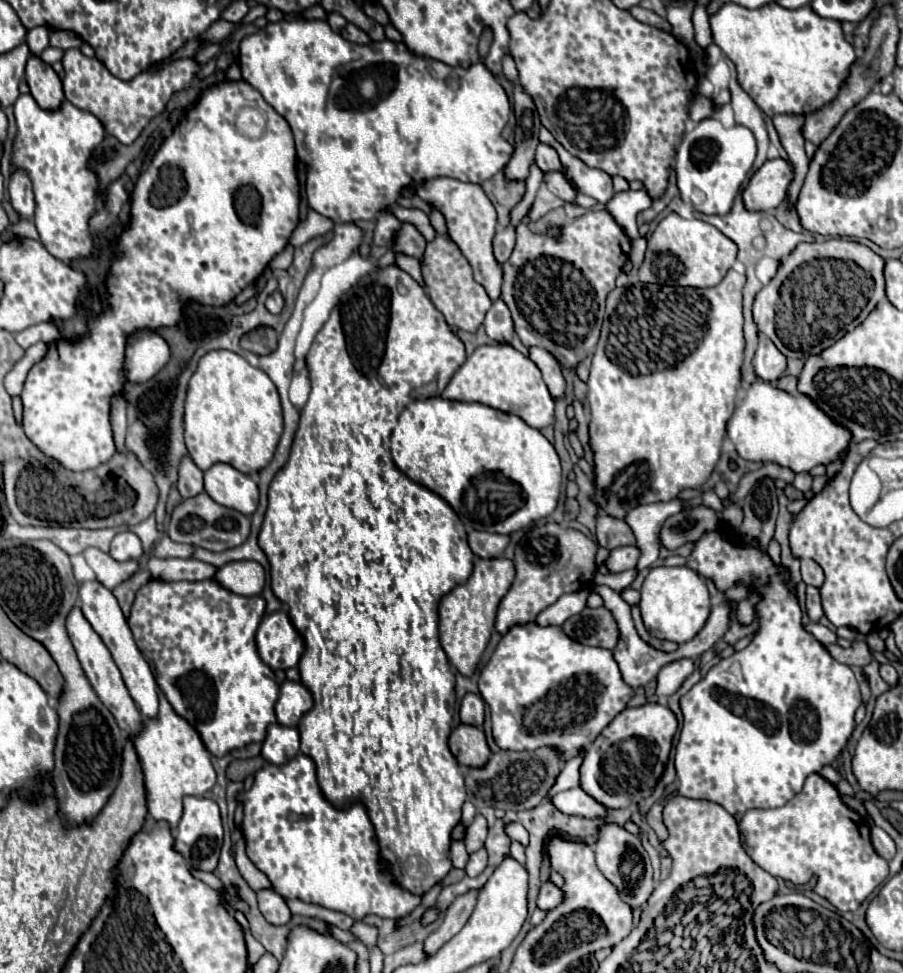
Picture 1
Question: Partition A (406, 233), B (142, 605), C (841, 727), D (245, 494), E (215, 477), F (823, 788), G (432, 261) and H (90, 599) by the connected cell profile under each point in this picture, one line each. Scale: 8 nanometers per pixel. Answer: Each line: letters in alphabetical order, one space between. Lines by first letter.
A
B
C
D E
F
G
H

